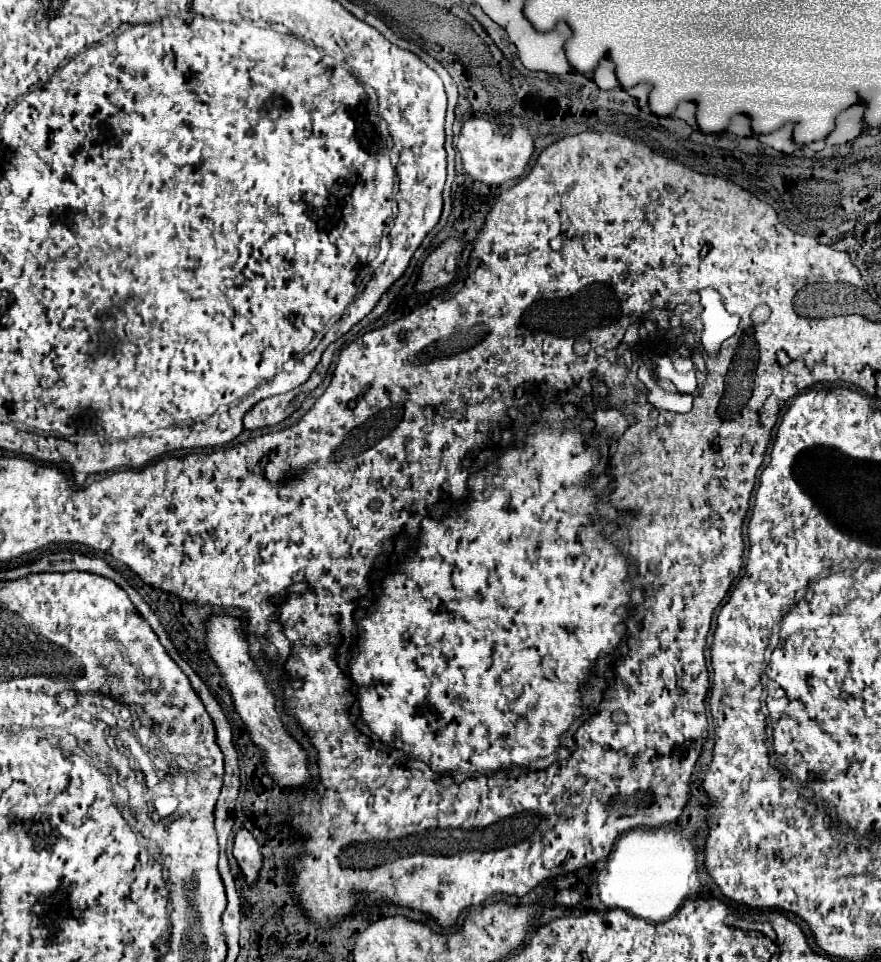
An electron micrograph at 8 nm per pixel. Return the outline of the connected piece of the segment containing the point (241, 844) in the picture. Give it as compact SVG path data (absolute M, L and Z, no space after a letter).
M241 828L235 834L233 856L237 858L237 864L239 864L245 880L247 880L247 884L253 886L259 880L259 870L263 866L263 856L259 852L259 844L255 842L255 838L249 830Z

